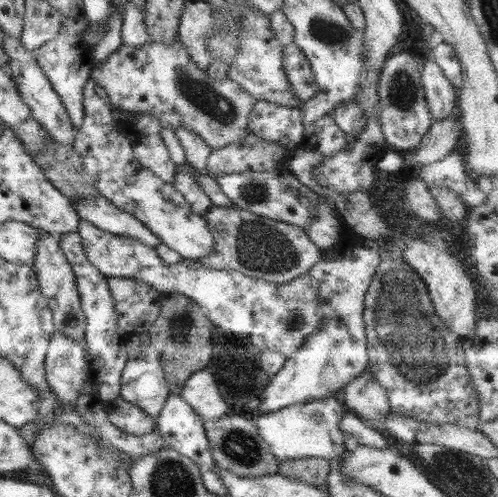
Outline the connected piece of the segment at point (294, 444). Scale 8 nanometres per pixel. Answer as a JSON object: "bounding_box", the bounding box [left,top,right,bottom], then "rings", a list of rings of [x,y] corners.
{"bounding_box":[252,395,348,461],"rings":[[[338,395],[330,396],[328,399],[291,405],[268,417],[261,414],[252,421],[257,426],[259,435],[270,446],[270,452],[279,461],[308,458],[332,461],[341,456],[348,448],[348,438],[339,427],[342,415],[347,412],[346,406]]]}

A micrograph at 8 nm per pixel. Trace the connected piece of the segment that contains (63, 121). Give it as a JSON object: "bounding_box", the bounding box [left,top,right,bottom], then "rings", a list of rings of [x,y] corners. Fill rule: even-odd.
{"bounding_box":[3,34,78,148],"rings":[[[3,34],[3,52],[9,58],[9,71],[7,72],[21,94],[22,100],[28,105],[32,116],[40,125],[50,133],[51,138],[63,145],[73,148],[75,134],[78,130],[71,126],[68,113],[64,103],[52,88],[51,82],[42,72],[42,68],[37,61],[37,50],[28,50],[22,46],[18,38]]]}

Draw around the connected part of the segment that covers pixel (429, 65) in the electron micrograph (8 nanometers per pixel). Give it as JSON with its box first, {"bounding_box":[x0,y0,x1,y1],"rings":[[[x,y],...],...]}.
{"bounding_box":[421,58,457,122],"rings":[[[430,58],[421,69],[421,84],[433,122],[451,115],[457,105],[457,89]]]}

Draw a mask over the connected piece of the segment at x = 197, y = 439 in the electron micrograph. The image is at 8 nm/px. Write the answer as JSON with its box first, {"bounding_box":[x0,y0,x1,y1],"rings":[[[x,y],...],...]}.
{"bounding_box":[155,395,215,469],"rings":[[[179,395],[168,396],[155,424],[161,439],[170,449],[187,456],[202,469],[215,467],[203,420]]]}

